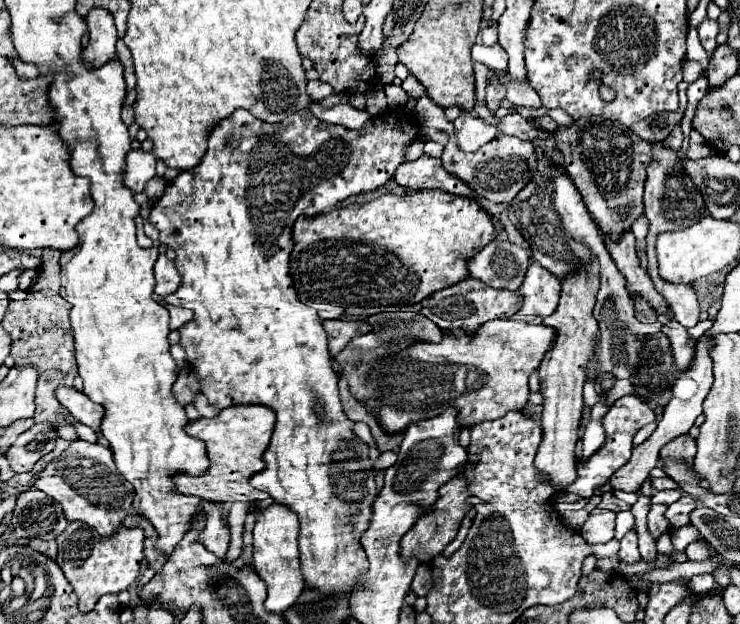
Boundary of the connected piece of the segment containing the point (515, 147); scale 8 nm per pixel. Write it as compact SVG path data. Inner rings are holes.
M500 135L474 153L464 153L456 149L456 141L454 137L450 137L440 159L448 173L470 183L478 197L492 203L510 203L522 191L522 187L530 183L530 175L534 175L538 167L538 155L534 151L534 145L512 135Z

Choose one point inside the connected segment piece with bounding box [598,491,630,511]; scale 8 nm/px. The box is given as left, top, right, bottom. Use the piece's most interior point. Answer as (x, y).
(609, 501)

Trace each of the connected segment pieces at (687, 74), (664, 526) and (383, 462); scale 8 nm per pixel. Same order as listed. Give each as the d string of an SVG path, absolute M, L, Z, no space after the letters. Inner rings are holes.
M686 61L686 63L684 63L684 81L686 81L686 83L696 81L698 75L700 75L700 71L702 71L702 67L700 67L698 61Z
M652 505L650 513L648 513L648 529L654 535L654 539L658 539L660 533L664 533L664 531L670 529L670 523L664 517L666 509L668 509L666 505Z
M392 451L381 453L378 460L374 463L373 468L376 471L385 470L397 462L397 454Z

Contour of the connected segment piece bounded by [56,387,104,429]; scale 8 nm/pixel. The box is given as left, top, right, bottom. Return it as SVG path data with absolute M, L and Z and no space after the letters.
M58 387L56 391L58 401L84 425L92 429L100 429L104 419L104 407L90 401L84 393L76 391L74 387Z

